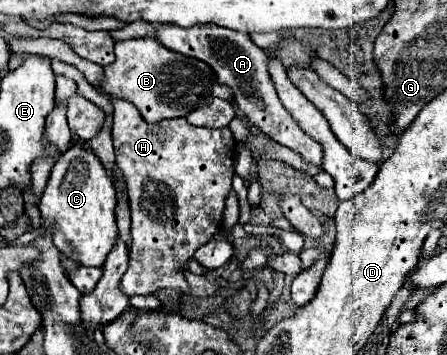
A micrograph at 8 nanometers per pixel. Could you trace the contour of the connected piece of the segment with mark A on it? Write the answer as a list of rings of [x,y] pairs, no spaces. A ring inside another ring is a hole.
[[[161,23],[161,25],[157,25],[155,39],[171,51],[177,51],[181,55],[195,57],[195,59],[209,63],[217,71],[219,83],[229,85],[233,89],[235,103],[247,115],[249,123],[257,125],[263,133],[273,137],[277,143],[297,151],[309,163],[321,165],[321,147],[317,147],[317,143],[313,143],[313,139],[309,139],[297,127],[297,123],[293,123],[293,119],[289,119],[289,113],[285,111],[285,107],[281,107],[273,81],[269,79],[269,73],[265,71],[265,53],[251,41],[251,37],[247,33],[239,33],[239,31],[219,27],[213,23],[193,25],[193,27]]]

